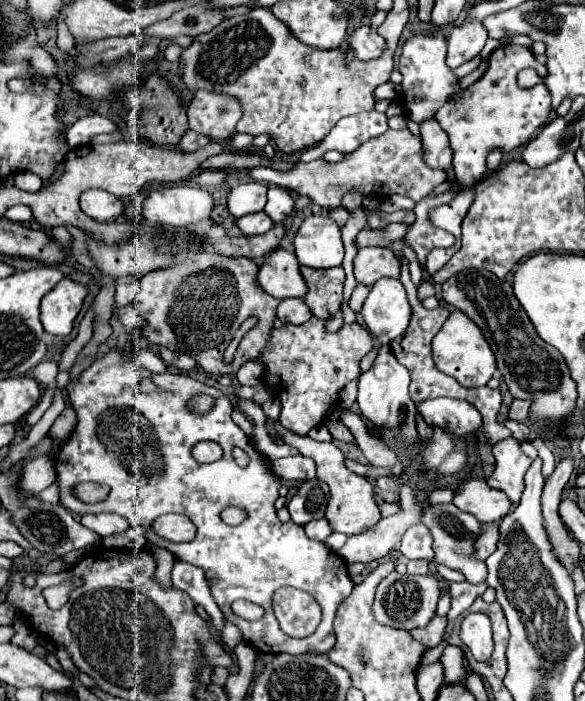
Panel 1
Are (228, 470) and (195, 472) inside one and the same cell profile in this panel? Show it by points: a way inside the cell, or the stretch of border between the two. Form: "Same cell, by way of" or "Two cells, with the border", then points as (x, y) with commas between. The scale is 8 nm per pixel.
Same cell, by way of (212, 473)

